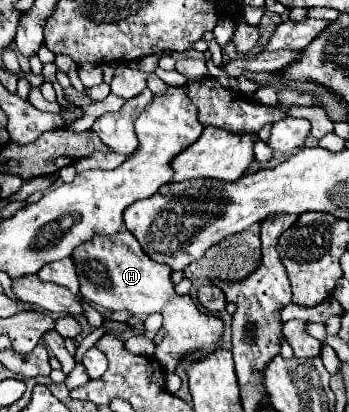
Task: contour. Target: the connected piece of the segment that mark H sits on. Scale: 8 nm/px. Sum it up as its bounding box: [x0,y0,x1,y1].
[72,231,224,373]

